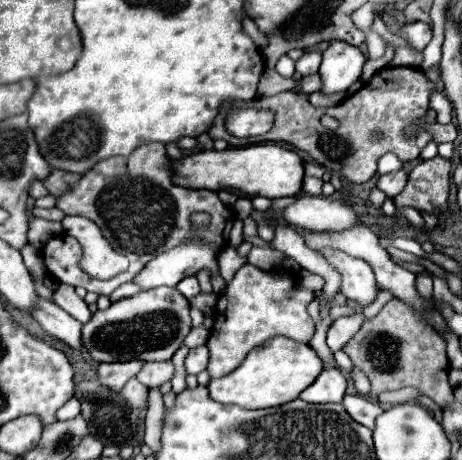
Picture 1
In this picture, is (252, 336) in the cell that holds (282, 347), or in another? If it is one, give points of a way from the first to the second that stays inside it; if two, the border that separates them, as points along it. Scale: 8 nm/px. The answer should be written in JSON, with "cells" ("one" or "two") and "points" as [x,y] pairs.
{"cells":"two","points":[[218,379],[234,372],[246,359],[248,352],[251,352],[252,348],[260,347],[276,336],[287,336],[292,338],[292,340],[309,344]]}

